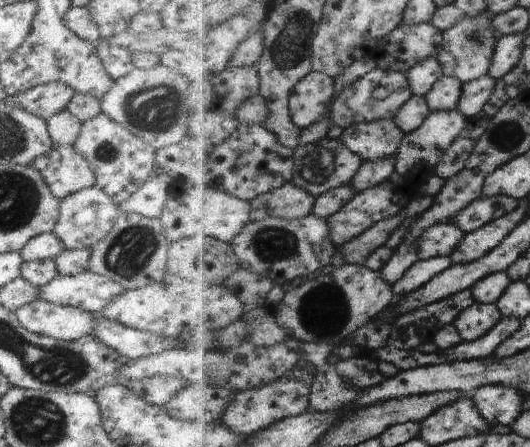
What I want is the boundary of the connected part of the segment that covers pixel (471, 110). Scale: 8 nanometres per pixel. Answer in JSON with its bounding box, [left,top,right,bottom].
[459,75,498,119]

